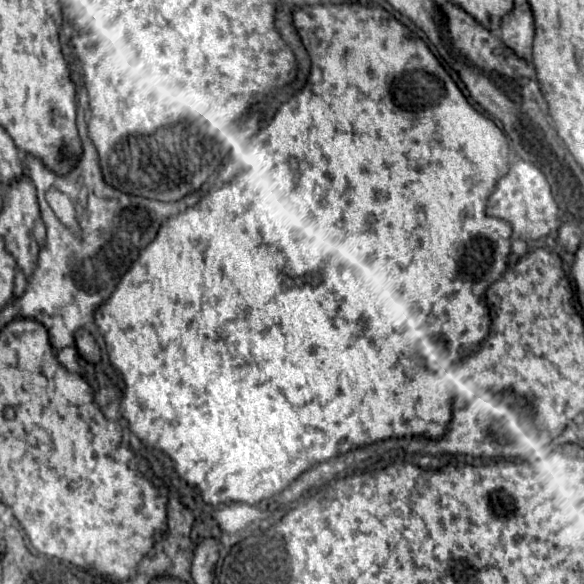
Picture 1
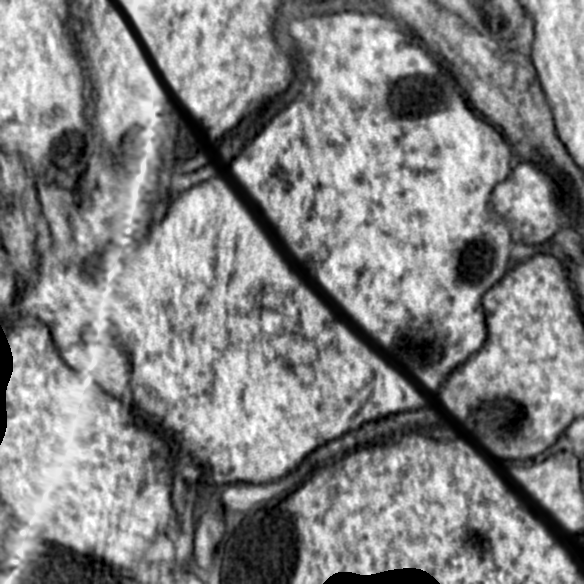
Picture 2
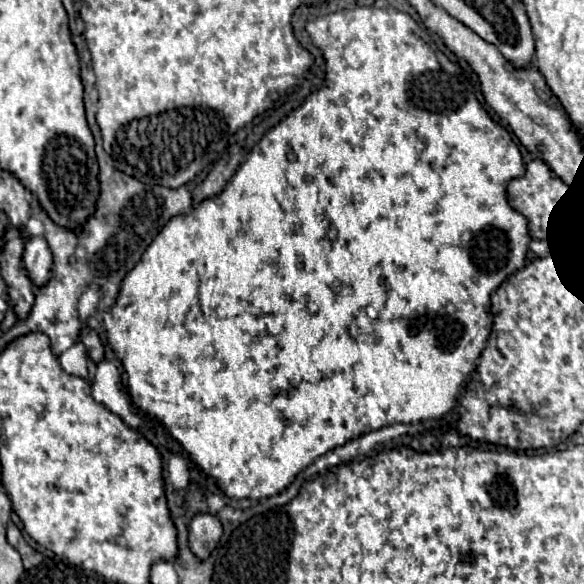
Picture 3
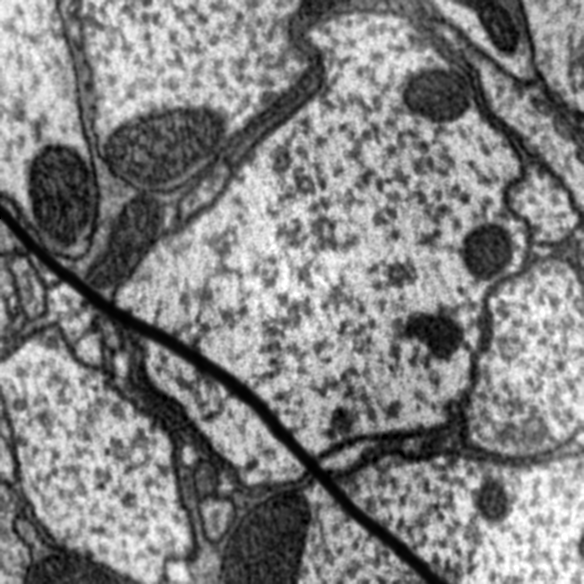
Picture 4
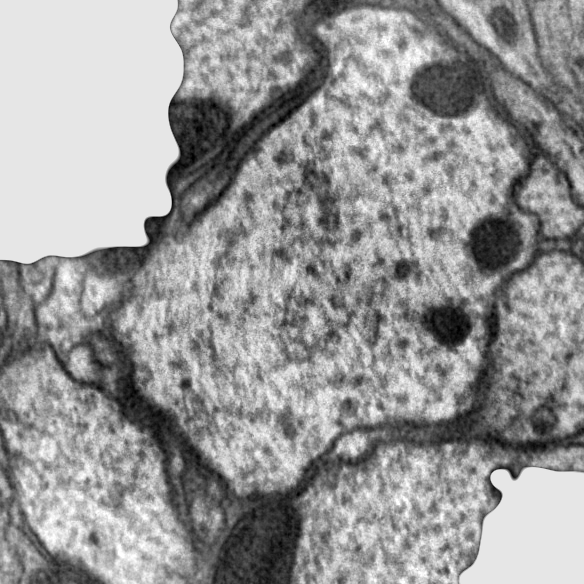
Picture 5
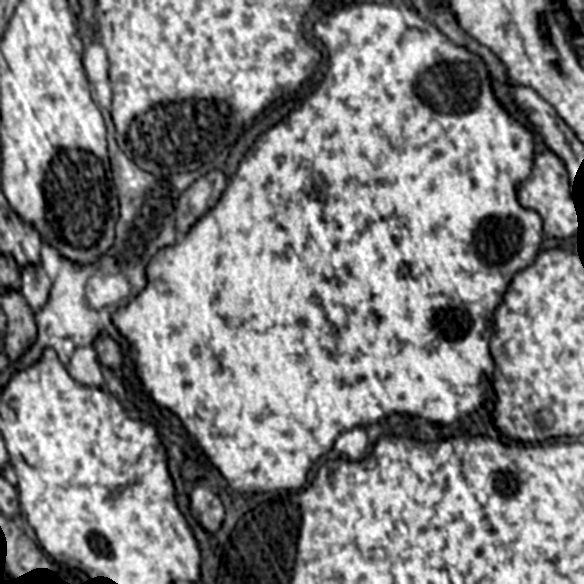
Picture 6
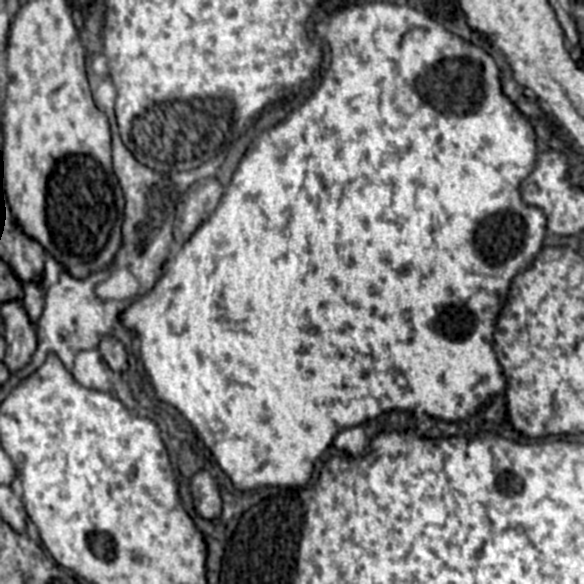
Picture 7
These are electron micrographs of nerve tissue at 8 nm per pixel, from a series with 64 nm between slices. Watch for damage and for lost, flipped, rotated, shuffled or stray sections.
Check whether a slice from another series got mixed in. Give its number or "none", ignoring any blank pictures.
none

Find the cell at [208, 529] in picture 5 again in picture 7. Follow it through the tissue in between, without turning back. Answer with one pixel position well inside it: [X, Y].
[208, 500]

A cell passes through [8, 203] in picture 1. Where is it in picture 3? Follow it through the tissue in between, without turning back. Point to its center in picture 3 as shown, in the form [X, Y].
[21, 291]

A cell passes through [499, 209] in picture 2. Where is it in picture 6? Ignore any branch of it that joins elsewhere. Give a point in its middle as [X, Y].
[547, 191]

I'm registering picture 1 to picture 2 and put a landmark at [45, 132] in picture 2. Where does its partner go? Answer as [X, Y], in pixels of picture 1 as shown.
[43, 137]

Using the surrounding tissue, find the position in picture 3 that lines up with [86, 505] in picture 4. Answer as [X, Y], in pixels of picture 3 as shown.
[77, 515]

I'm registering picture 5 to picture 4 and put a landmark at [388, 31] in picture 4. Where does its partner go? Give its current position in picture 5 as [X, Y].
[392, 27]

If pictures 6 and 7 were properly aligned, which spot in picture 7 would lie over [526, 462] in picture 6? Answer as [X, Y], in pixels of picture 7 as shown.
[526, 462]

